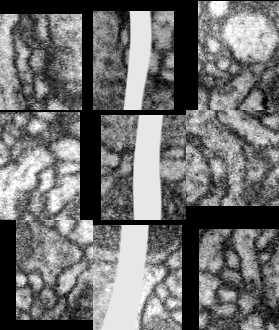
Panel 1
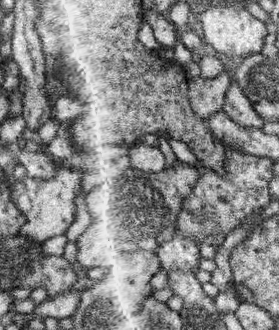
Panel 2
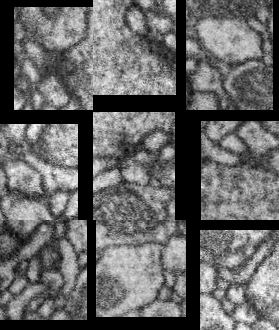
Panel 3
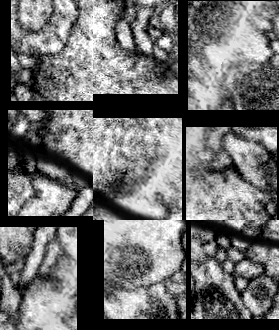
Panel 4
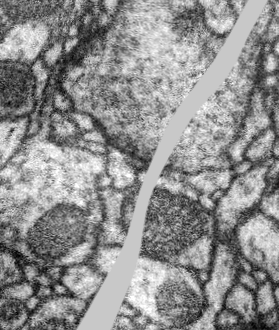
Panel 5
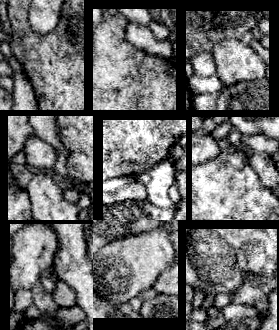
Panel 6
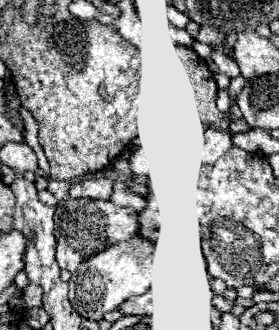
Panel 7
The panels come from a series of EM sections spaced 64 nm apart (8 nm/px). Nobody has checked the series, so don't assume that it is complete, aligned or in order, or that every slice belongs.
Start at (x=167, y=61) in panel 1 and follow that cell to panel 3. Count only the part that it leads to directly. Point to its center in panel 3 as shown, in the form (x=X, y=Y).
(x=163, y=24)

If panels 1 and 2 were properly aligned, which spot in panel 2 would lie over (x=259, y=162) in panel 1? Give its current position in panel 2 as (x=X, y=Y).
(x=252, y=169)

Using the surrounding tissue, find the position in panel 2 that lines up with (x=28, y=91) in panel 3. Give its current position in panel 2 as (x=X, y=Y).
(x=16, y=92)

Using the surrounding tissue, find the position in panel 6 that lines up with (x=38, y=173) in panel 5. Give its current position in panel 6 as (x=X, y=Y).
(x=230, y=187)

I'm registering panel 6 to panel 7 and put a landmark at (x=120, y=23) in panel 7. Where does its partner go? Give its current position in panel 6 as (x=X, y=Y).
(x=126, y=28)

